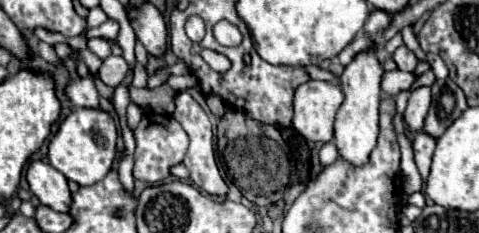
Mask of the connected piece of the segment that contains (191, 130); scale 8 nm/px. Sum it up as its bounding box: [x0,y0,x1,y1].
[174,91,228,197]

